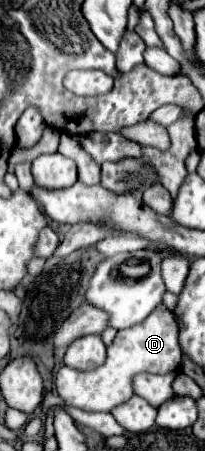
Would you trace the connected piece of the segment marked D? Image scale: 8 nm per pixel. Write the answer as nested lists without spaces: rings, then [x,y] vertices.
[[[162,303],[148,315],[148,319],[140,321],[140,325],[134,325],[130,329],[124,329],[124,331],[118,331],[114,343],[108,347],[108,359],[104,365],[100,365],[98,369],[92,369],[92,371],[76,371],[76,369],[70,369],[70,367],[60,367],[58,373],[56,373],[56,389],[60,385],[60,397],[64,401],[64,405],[68,407],[78,407],[78,409],[84,409],[84,411],[112,411],[116,405],[128,401],[132,395],[134,395],[134,389],[132,389],[132,377],[136,373],[172,373],[172,371],[178,371],[180,369],[180,361],[182,361],[182,355],[180,355],[180,345],[178,345],[178,323],[176,323],[176,317],[172,315],[172,311],[168,311]]]

